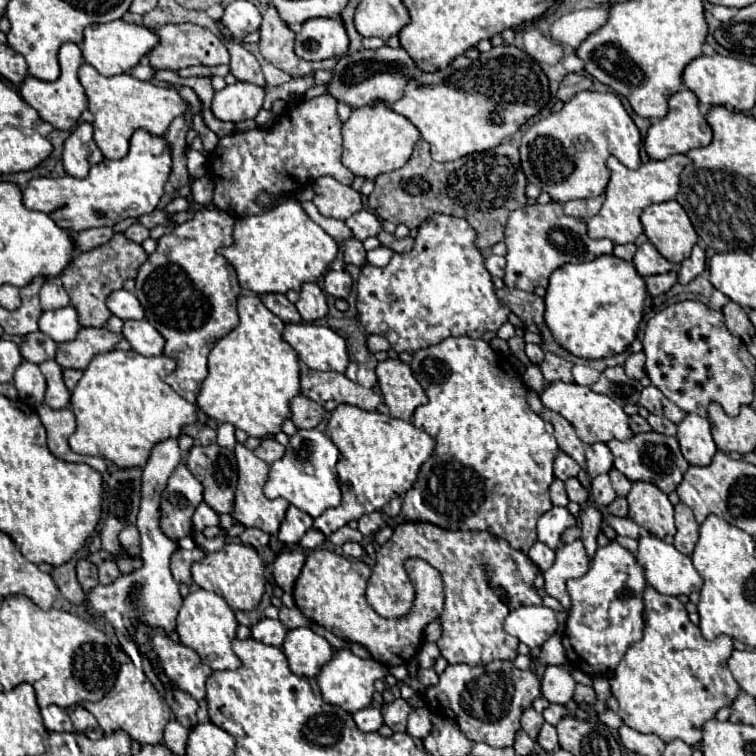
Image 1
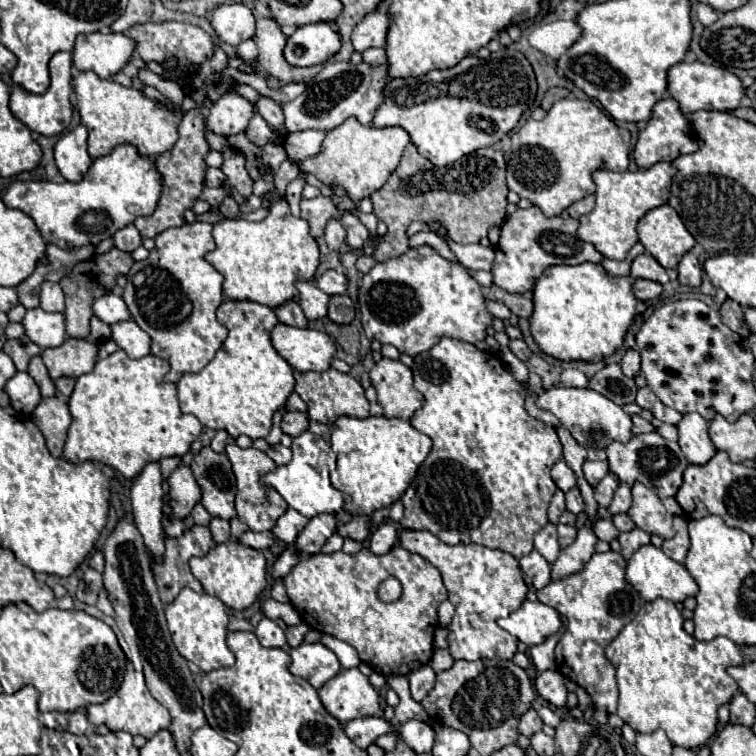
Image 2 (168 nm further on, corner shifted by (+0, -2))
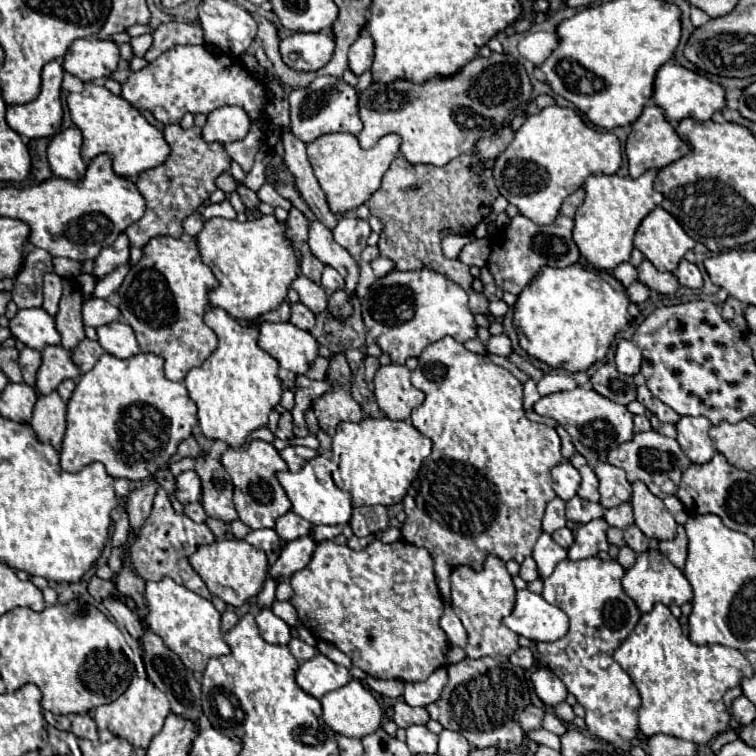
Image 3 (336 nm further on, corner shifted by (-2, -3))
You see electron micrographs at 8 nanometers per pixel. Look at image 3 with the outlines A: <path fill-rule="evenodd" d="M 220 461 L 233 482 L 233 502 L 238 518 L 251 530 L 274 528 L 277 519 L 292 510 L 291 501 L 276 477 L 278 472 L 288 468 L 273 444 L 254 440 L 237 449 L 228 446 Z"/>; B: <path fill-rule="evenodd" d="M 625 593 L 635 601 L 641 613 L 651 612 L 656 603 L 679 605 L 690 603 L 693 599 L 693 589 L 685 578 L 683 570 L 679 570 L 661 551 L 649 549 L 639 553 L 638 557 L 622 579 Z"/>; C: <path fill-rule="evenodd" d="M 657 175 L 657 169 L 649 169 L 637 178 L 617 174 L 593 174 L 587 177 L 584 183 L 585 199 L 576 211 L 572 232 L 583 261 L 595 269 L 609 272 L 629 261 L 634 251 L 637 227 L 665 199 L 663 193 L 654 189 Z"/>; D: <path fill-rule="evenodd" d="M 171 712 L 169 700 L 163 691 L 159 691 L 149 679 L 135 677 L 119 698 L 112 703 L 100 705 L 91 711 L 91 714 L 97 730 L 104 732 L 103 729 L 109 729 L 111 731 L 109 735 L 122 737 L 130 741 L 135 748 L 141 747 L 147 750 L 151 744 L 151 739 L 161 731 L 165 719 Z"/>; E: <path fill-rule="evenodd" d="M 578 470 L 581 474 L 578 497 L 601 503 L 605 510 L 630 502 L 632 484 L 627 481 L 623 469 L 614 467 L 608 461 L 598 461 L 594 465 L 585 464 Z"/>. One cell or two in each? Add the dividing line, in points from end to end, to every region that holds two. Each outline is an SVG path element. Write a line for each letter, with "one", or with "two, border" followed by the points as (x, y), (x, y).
A: one
B: one
C: one
D: one
E: two, border (593, 465), (593, 470), (598, 478), (599, 501)

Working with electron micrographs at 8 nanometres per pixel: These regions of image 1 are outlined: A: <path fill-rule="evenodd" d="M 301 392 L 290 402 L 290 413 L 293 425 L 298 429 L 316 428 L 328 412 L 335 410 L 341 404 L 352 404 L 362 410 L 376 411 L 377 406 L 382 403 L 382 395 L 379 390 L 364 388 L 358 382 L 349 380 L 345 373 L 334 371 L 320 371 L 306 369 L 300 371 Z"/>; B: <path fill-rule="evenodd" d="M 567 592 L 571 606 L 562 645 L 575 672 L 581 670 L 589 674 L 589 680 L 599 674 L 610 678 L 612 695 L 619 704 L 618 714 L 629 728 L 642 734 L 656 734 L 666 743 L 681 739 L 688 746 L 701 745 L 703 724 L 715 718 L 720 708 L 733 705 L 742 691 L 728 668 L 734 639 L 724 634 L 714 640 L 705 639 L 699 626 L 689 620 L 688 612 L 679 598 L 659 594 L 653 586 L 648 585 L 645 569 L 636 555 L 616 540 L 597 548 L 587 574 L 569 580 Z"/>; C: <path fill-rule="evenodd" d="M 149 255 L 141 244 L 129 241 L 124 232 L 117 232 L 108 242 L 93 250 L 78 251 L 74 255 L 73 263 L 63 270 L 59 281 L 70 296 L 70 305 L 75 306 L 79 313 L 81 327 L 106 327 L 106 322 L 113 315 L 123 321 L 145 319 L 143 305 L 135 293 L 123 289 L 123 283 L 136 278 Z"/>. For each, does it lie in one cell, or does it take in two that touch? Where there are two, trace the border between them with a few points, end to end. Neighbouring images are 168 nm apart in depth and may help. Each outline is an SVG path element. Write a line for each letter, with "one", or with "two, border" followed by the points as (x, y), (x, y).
A: two, border (300, 393), (316, 401), (327, 413)
B: two, border (647, 584), (642, 593), (642, 619), (644, 622), (642, 635), (626, 649), (610, 678)
C: two, border (122, 289), (115, 289), (105, 299), (105, 304), (113, 314)

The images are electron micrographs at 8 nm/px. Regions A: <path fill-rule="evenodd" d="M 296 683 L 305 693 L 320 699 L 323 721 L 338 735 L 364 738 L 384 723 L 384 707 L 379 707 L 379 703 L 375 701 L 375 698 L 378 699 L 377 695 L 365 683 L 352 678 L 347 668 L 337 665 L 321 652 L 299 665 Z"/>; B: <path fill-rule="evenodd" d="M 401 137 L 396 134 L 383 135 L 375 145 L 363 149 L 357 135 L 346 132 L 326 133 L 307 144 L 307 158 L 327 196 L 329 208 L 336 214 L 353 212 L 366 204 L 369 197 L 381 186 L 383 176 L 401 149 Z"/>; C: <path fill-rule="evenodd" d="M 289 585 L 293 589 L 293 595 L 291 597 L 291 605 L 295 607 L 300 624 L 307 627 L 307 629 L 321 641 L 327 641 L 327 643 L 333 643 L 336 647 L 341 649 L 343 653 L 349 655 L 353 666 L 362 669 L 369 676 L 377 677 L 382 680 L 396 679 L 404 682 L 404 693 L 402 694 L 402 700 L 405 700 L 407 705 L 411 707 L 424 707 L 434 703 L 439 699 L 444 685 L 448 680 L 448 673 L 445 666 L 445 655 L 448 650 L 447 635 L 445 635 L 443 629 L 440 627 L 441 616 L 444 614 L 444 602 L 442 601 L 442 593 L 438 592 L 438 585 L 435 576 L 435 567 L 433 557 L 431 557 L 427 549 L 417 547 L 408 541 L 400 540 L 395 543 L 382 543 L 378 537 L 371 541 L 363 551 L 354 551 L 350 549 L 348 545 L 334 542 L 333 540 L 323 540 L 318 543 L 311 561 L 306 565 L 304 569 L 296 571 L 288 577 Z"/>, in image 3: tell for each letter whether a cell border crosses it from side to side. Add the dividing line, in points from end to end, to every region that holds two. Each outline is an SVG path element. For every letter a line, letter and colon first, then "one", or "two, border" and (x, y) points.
A: two, border (352, 678), (339, 688), (329, 690), (320, 699)
B: one
C: two, border (444, 666), (438, 666), (423, 680), (404, 682)

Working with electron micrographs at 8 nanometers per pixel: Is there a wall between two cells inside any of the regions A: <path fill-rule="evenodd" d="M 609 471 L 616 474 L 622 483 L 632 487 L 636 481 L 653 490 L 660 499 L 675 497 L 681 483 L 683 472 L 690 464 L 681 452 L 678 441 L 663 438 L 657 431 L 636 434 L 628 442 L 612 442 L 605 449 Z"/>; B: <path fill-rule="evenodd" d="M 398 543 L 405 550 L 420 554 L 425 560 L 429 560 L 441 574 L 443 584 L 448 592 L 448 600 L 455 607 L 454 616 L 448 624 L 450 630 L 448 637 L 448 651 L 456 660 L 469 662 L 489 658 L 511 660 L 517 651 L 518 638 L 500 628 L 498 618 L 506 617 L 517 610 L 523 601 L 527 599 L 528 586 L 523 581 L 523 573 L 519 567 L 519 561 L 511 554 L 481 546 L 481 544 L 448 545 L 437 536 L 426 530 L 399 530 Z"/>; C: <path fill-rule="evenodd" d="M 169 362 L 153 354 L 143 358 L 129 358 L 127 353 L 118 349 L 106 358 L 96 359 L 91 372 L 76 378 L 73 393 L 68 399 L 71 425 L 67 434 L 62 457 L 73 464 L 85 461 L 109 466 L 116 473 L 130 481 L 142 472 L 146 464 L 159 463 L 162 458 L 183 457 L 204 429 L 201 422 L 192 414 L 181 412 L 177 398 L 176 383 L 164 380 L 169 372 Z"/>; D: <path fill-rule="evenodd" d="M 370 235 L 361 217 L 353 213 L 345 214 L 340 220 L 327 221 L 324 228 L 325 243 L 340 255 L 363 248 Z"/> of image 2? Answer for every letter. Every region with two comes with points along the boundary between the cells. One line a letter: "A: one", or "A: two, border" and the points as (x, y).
A: one
B: one
C: one
D: two, border (339, 220), (345, 232), (344, 241), (352, 250)

